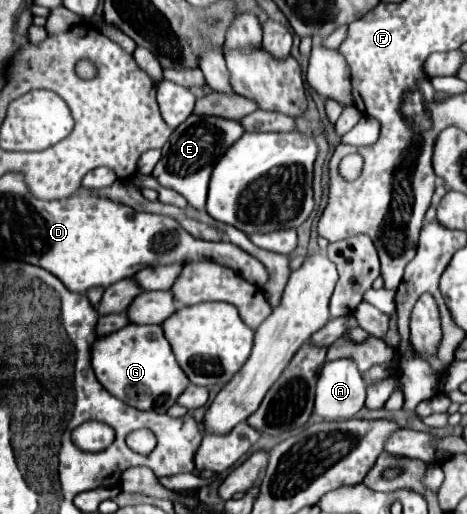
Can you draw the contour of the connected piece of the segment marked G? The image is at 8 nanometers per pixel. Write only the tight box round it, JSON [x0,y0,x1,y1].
[92,323,190,413]

